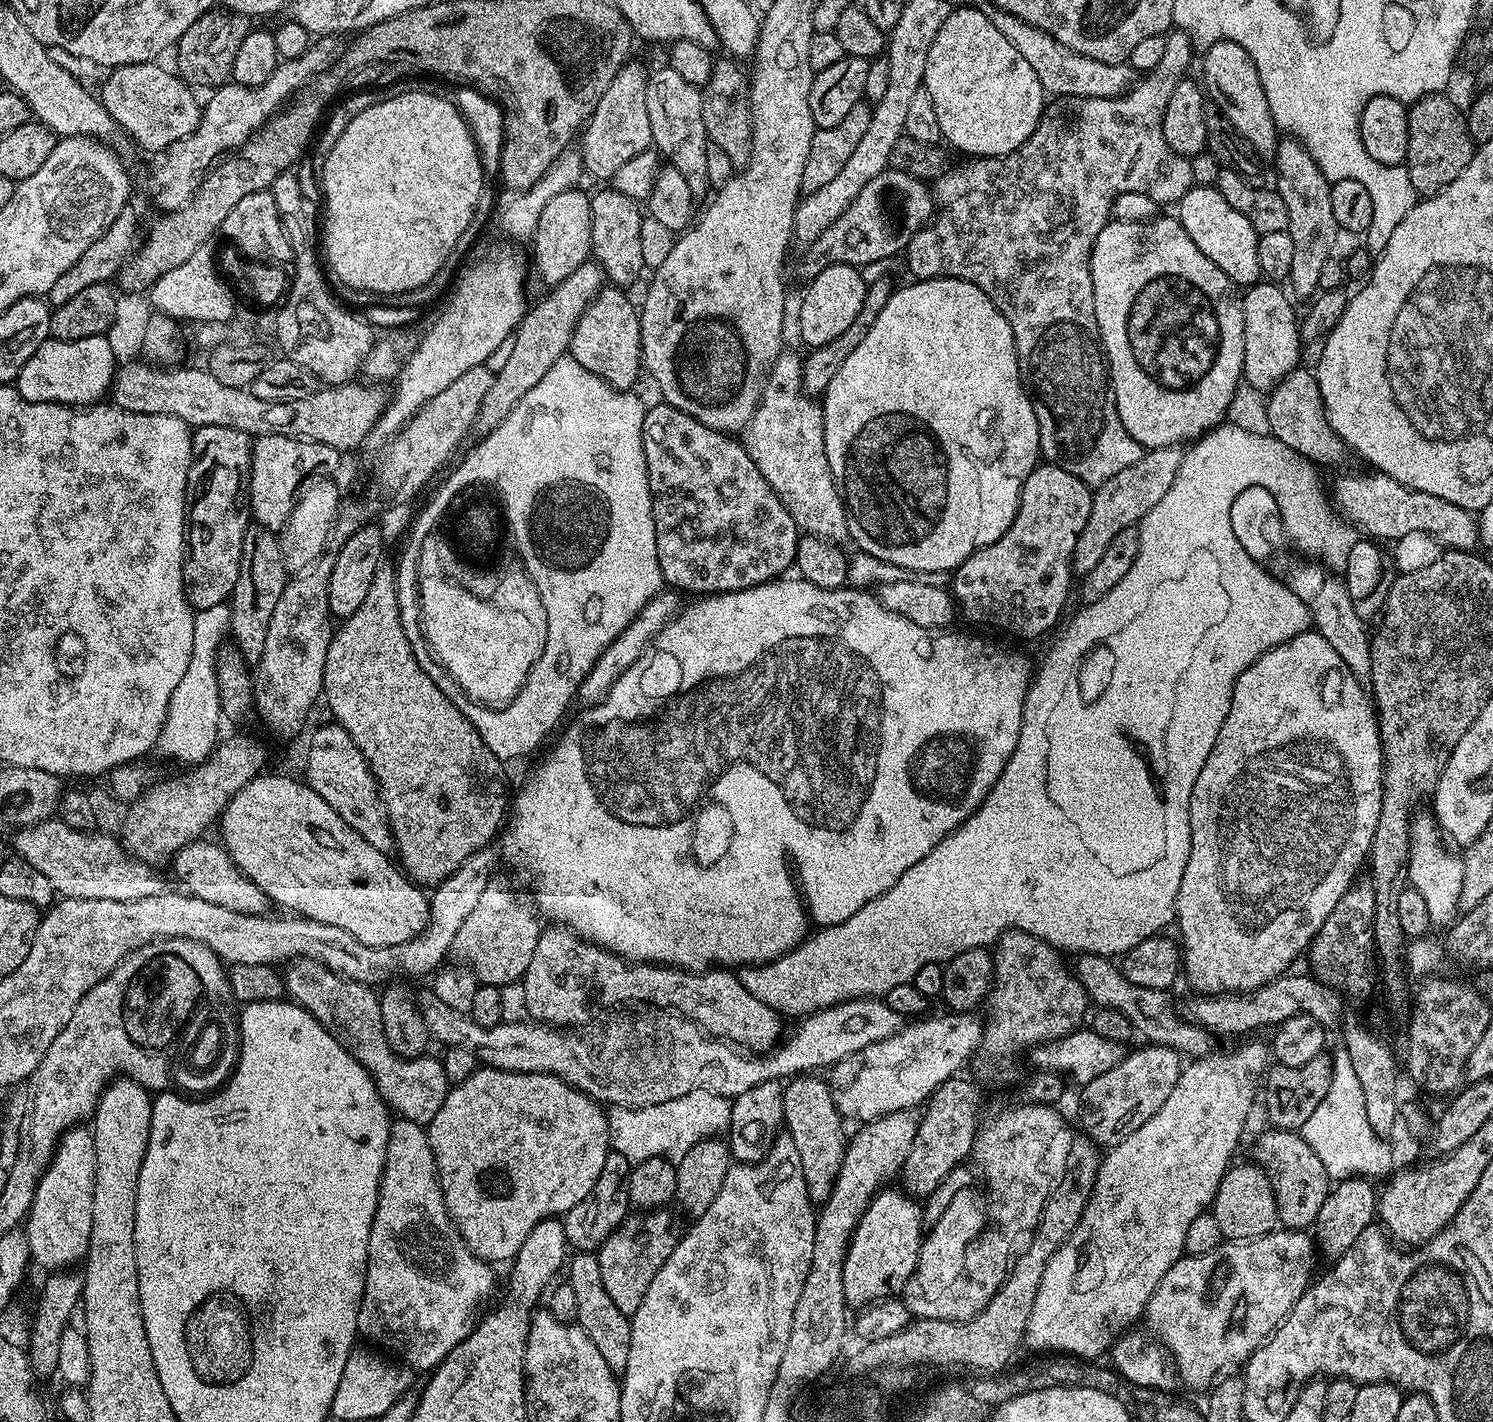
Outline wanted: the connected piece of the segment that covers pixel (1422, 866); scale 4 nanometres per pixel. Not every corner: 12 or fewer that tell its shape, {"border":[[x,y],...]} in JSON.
{"border":[[1431,811],[1412,817],[1408,883],[1432,928],[1456,923],[1464,857]]}

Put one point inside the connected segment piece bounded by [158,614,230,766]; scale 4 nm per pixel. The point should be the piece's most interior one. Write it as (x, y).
(189, 734)

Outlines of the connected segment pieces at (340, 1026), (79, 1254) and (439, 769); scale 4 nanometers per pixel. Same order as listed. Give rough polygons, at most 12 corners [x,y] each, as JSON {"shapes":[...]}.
{"shapes":[[[313,960],[283,969],[399,1119],[427,1126],[450,1087],[432,1054],[386,1042],[380,997]],[[60,1137],[28,1207],[33,1265],[53,1273],[87,1257],[94,1138]],[[382,566],[323,703],[435,886],[497,839],[505,761],[420,665]]]}

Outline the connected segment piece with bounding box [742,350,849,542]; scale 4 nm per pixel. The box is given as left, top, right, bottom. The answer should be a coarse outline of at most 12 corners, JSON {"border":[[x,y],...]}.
{"border":[[781,351],[742,433],[801,533],[849,539],[824,410]]}

